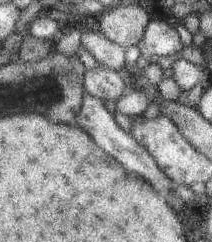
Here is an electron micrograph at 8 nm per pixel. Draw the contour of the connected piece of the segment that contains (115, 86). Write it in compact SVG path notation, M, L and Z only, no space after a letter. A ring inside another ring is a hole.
M87 69L82 76L84 94L97 97L109 105L123 94L126 85L124 74L111 69Z

